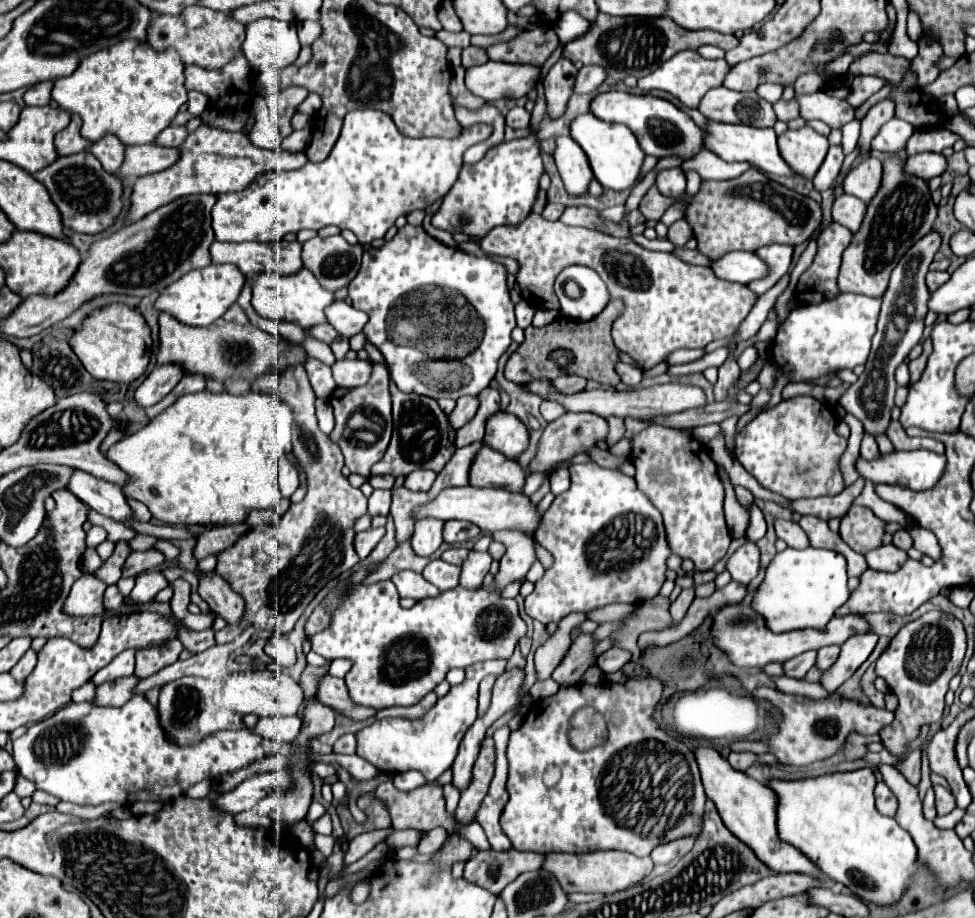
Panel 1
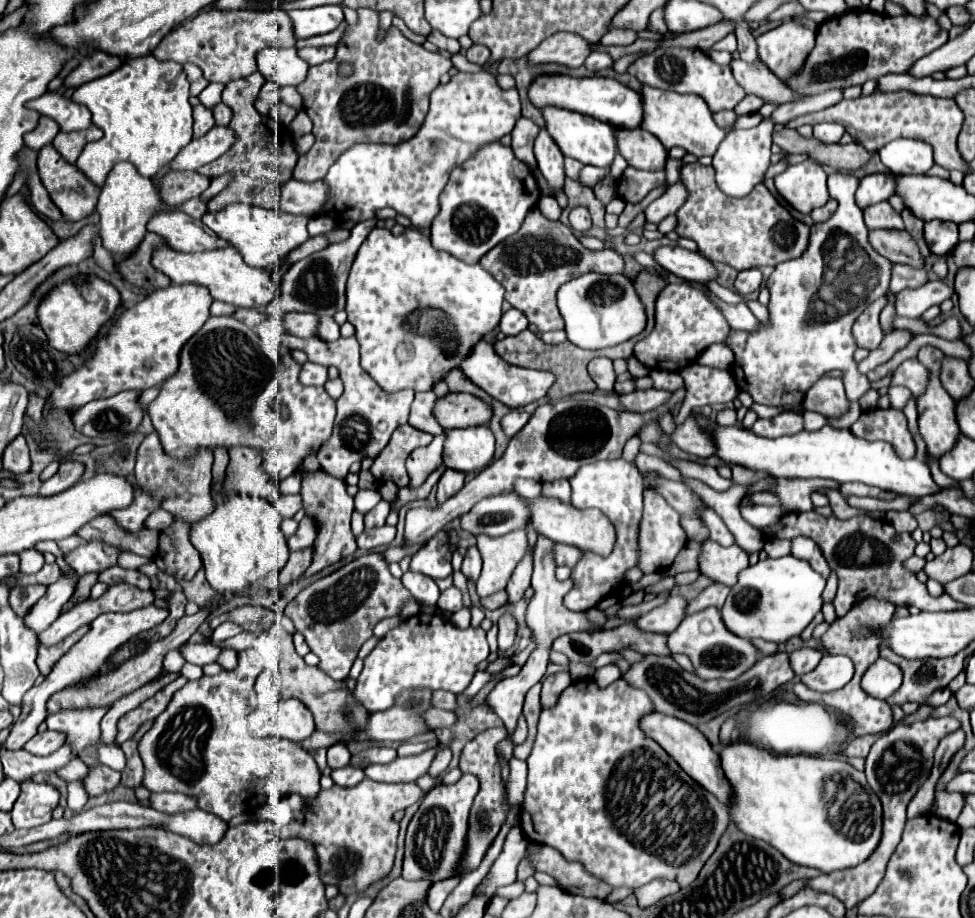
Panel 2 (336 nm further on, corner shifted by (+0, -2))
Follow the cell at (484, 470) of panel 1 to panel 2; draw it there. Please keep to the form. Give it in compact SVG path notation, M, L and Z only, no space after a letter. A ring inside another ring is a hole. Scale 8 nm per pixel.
M488 426L460 428L460 430L456 428L456 430L446 430L446 432L448 432L448 440L444 440L444 466L470 472L470 470L484 468L486 464L490 464L494 456L494 434L490 432Z

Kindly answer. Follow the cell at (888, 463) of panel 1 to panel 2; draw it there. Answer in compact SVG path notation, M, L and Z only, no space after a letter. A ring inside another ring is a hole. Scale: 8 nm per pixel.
M696 412L696 424L712 436L712 442L718 446L716 456L726 464L740 464L744 468L760 470L770 476L786 478L832 478L840 484L844 482L862 482L878 486L882 490L908 494L908 496L930 496L942 492L942 488L932 480L930 470L924 462L910 458L902 460L896 456L894 448L886 442L866 442L852 436L850 430L838 430L824 426L816 432L802 430L794 436L782 438L762 438L742 426L720 426L708 420L704 414Z

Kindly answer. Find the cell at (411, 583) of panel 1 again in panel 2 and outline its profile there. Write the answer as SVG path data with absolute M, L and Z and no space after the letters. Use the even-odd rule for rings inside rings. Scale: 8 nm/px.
M410 570L404 572L402 584L412 592L414 598L418 598L420 602L426 602L426 604L436 604L438 596L440 596L436 582L430 576L424 576L418 572L410 572Z

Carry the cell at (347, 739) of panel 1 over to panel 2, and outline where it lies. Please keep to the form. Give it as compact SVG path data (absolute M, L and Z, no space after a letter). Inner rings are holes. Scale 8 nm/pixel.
M336 742L336 744L332 744L332 748L328 748L328 766L332 770L344 768L344 766L350 764L350 756L352 754L350 754L348 746L342 744L342 742Z

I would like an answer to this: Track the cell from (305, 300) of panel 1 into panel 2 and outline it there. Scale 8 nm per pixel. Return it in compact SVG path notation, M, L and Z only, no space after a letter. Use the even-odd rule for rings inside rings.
M156 248L152 252L152 266L170 278L172 284L200 284L208 288L214 300L228 302L236 308L260 308L278 296L278 286L272 282L272 274L266 268L252 268L244 264L242 256L234 248L216 248L208 252L176 252L172 248Z

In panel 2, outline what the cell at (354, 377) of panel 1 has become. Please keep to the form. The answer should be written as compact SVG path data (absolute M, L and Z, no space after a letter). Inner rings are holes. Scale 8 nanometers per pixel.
M304 362L302 364L302 372L300 372L300 384L308 384L308 386L324 386L324 382L328 380L328 370L320 364L314 362Z

